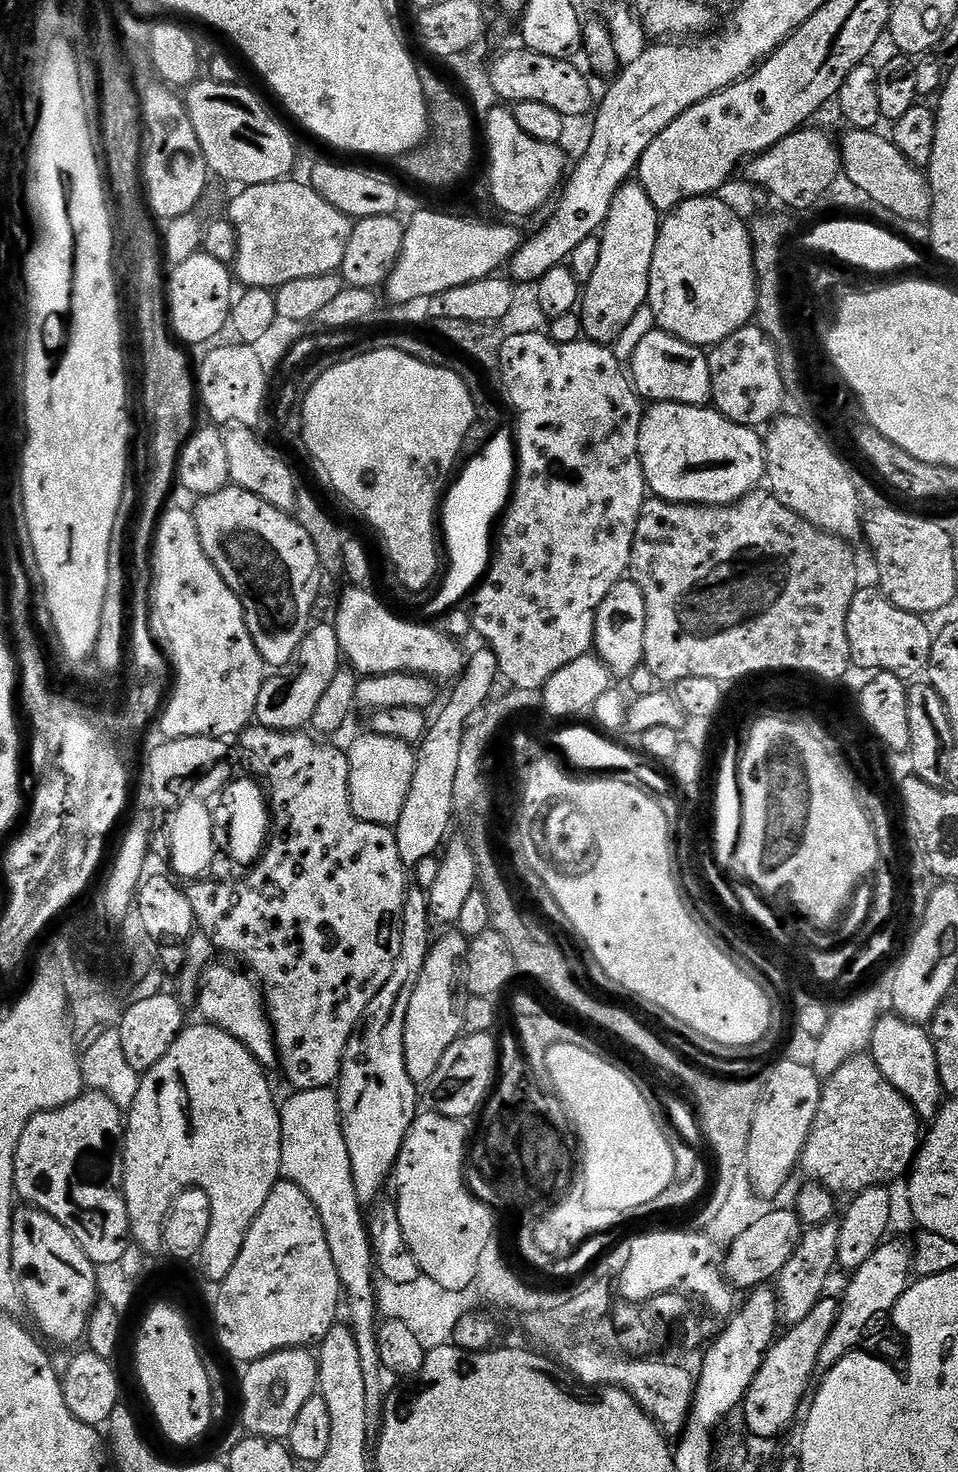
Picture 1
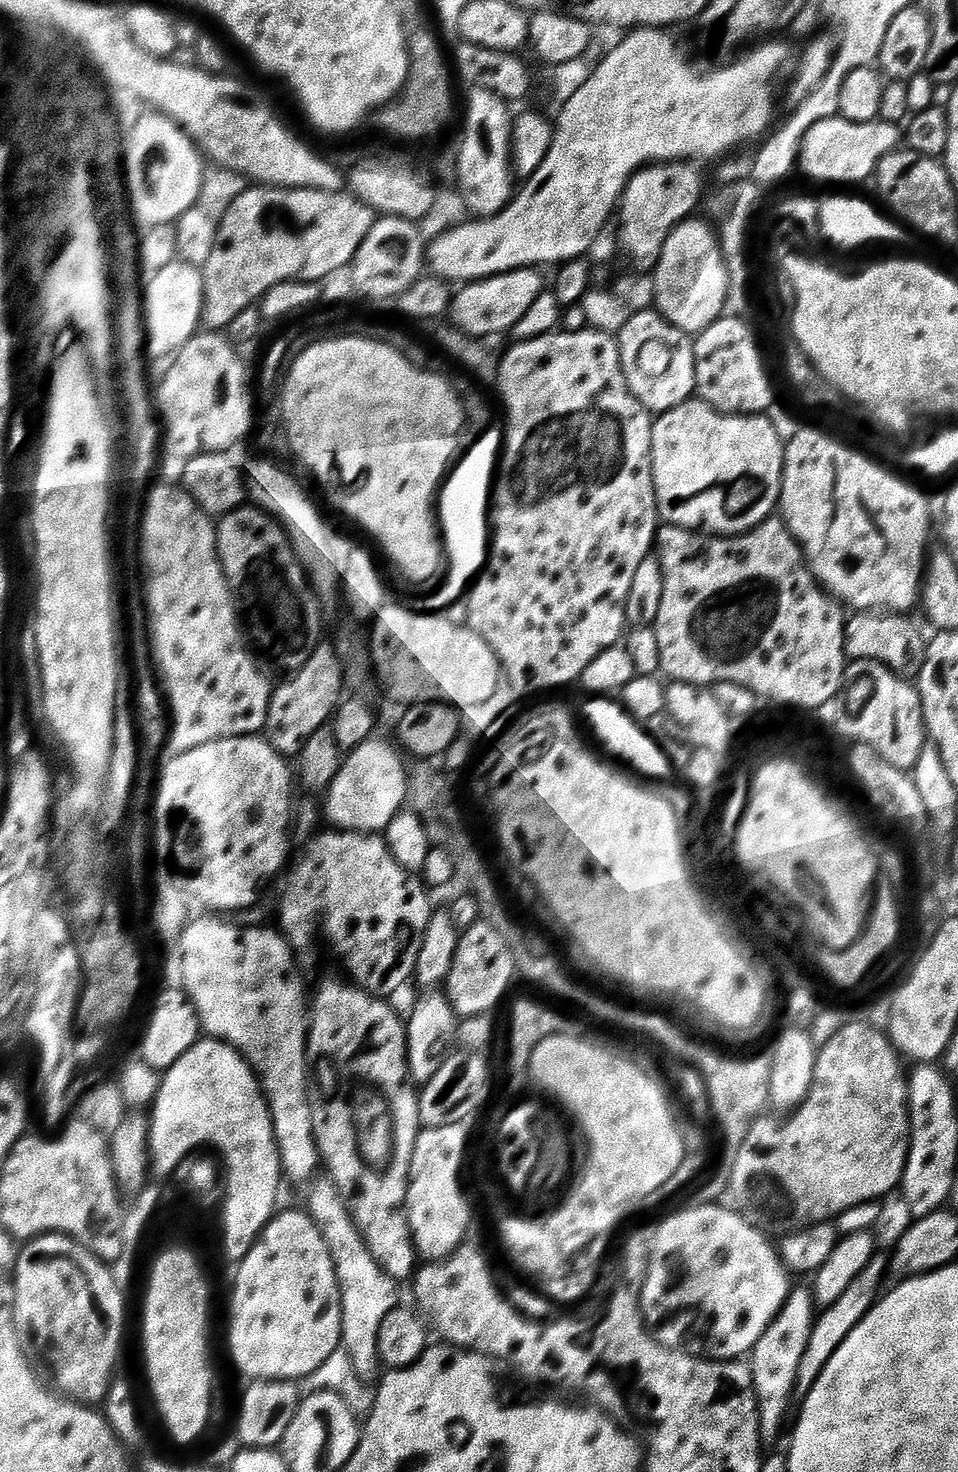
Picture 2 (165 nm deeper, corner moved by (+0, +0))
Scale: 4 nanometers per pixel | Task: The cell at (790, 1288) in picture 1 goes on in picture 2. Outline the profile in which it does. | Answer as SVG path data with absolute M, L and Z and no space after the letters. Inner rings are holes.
M808 1286L793 1287L782 1310L778 1310L774 1322L766 1326L766 1334L758 1338L758 1342L751 1350L752 1387L756 1390L756 1407L760 1409L760 1435L765 1441L778 1439L780 1431L784 1428L788 1407L796 1396L802 1354L806 1354L806 1346L810 1346L810 1334L816 1325L817 1315L818 1305L813 1289Z

